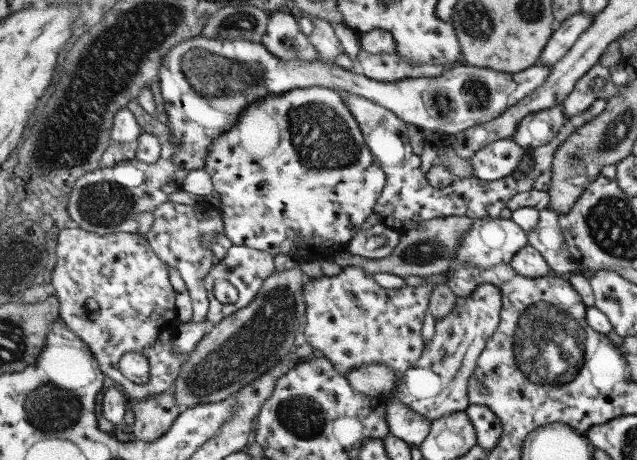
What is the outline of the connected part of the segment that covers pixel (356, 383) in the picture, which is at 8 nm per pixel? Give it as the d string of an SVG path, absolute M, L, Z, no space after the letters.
M372 363L354 369L348 375L353 390L357 393L379 398L393 392L399 384L399 376L384 363Z

